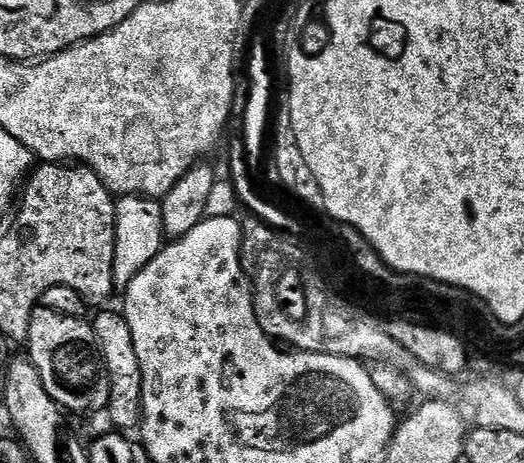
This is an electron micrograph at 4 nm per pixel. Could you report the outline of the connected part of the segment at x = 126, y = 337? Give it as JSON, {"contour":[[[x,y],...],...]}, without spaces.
{"contour":[[[101,310],[91,323],[95,330],[97,345],[101,347],[101,357],[105,359],[105,369],[109,371],[111,394],[107,417],[114,429],[122,434],[129,434],[140,429],[143,414],[143,374],[139,370],[139,357],[135,354],[135,338],[131,338],[131,326],[127,326],[120,311]]]}

